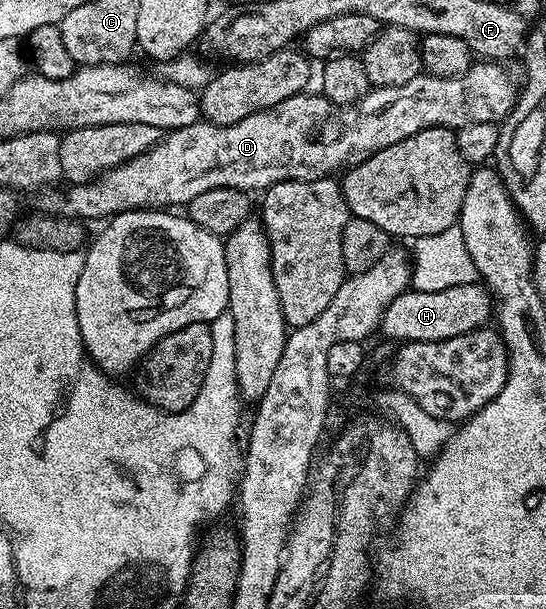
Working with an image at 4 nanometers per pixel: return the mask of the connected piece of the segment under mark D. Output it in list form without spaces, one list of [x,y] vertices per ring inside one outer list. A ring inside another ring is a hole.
[[[484,60],[482,63],[472,64],[461,75],[456,77],[437,77],[434,75],[420,75],[409,79],[409,83],[401,83],[400,85],[380,85],[372,88],[370,93],[366,93],[360,97],[358,102],[353,105],[338,105],[333,103],[329,98],[316,95],[310,97],[310,92],[304,91],[293,95],[289,99],[285,99],[281,103],[277,103],[273,107],[269,107],[265,111],[257,111],[253,115],[249,115],[245,119],[241,119],[232,125],[215,125],[206,119],[195,121],[189,127],[181,127],[180,129],[170,130],[159,142],[149,151],[145,151],[141,155],[137,155],[133,159],[129,159],[125,163],[121,163],[112,169],[106,169],[105,172],[99,174],[94,181],[85,181],[82,184],[72,184],[68,193],[51,193],[55,191],[47,191],[42,194],[43,201],[48,205],[48,210],[54,211],[56,214],[65,217],[77,217],[80,219],[88,219],[87,217],[104,217],[110,219],[116,214],[123,213],[127,210],[158,210],[160,207],[175,207],[171,205],[179,205],[185,207],[193,199],[197,199],[197,195],[201,195],[204,191],[213,191],[217,187],[225,187],[226,189],[241,189],[244,191],[265,191],[273,183],[281,183],[282,181],[292,181],[293,179],[317,179],[318,177],[330,177],[338,174],[340,171],[346,170],[348,167],[360,165],[365,159],[369,159],[377,151],[385,151],[385,147],[393,147],[393,143],[401,143],[401,139],[409,139],[409,135],[417,135],[417,131],[425,131],[429,127],[441,127],[442,129],[458,130],[461,127],[469,127],[471,123],[499,123],[507,118],[512,109],[515,108],[517,102],[517,85],[511,82],[511,77],[506,73],[502,64]]]

